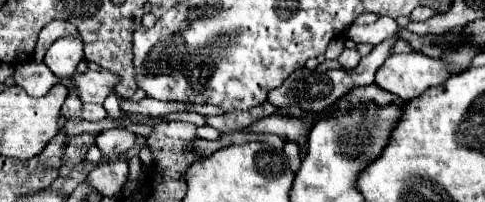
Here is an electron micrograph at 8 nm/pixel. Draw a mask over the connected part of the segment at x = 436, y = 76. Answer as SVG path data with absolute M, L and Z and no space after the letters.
M422 53L390 55L376 73L376 85L404 101L420 97L428 87L440 85L450 73L440 59Z

